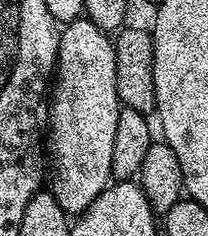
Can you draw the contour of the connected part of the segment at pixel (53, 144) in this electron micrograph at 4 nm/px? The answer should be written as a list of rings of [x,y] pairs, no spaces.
[[[82,16],[68,23],[60,31],[55,81],[51,86],[51,101],[47,106],[47,154],[51,159],[51,193],[70,216],[79,216],[111,185],[113,153],[115,152],[115,128],[119,128],[121,101],[115,88],[114,39],[100,30],[88,18]]]

